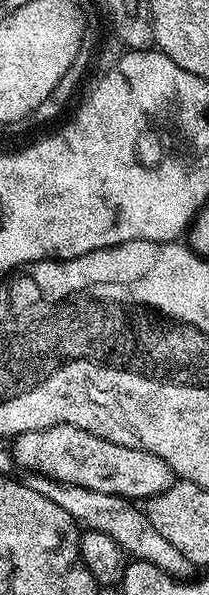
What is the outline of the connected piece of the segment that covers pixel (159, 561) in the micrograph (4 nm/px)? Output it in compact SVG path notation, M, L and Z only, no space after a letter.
M39 473L33 474L29 478L28 484L32 491L44 495L44 499L52 499L59 507L64 507L68 515L77 521L83 530L104 531L104 535L109 535L111 539L116 539L116 543L122 548L122 552L131 558L139 561L147 561L156 567L160 567L164 572L170 573L176 578L186 579L191 576L192 566L156 527L146 517L141 508L138 509L133 500L116 495L104 495L104 491L88 491L88 487L76 487L75 485L65 485L51 477L45 477Z

